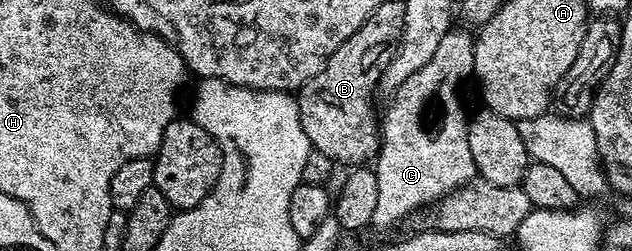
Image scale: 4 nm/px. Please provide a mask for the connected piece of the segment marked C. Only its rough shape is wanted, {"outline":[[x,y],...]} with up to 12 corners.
{"outline":[[459,27],[391,93],[373,229],[477,179]]}

